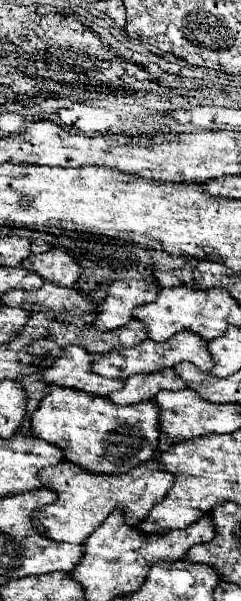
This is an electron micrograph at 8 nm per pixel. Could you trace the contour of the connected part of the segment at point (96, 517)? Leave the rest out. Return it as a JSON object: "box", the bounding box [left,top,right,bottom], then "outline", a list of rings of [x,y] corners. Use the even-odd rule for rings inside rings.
{"box":[34,453,174,543],"outline":[[[156,453],[150,461],[140,463],[138,467],[132,467],[128,473],[90,473],[80,469],[74,463],[62,461],[54,467],[46,467],[40,471],[40,481],[44,487],[54,489],[58,493],[58,501],[52,505],[46,505],[36,511],[34,521],[54,541],[66,541],[66,543],[84,543],[92,531],[100,527],[100,523],[116,509],[124,509],[124,515],[130,523],[142,521],[152,505],[160,503],[164,495],[170,491],[174,477],[170,471],[166,471],[164,463],[160,461],[160,453]]]}

